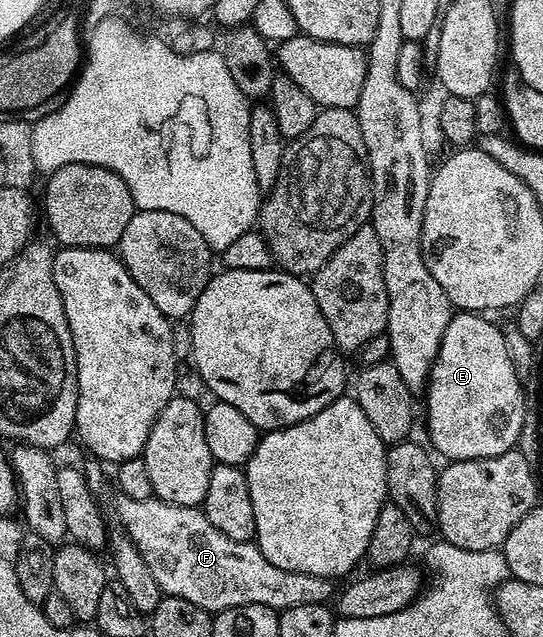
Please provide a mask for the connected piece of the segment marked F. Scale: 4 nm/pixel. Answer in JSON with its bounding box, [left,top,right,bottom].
[117,494,336,613]

